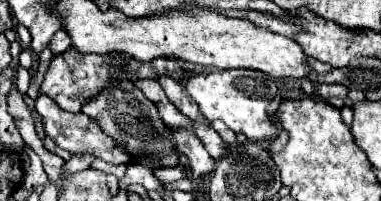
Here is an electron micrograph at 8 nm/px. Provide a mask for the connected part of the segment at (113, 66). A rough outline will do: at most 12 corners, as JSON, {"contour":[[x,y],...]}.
{"contour":[[73,47],[51,59],[41,95],[77,113],[117,79],[181,79],[175,59]]}

